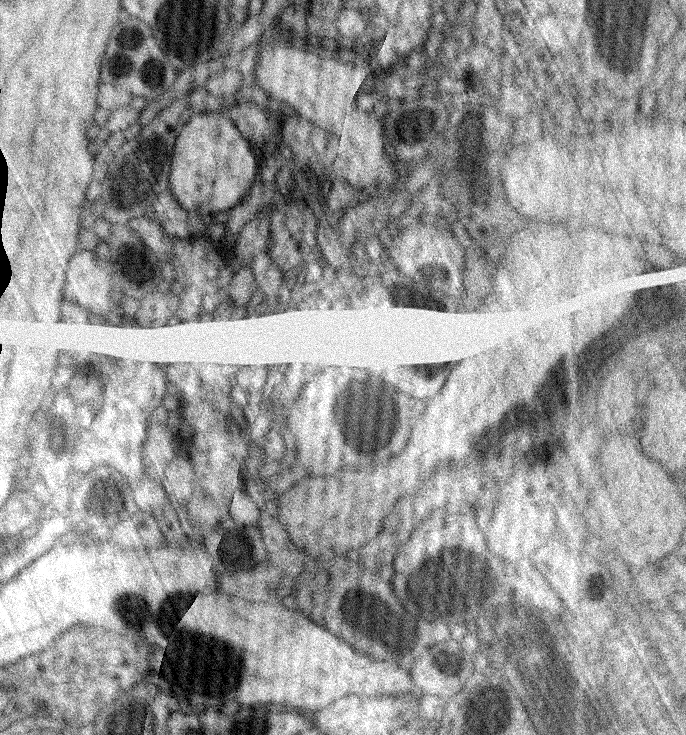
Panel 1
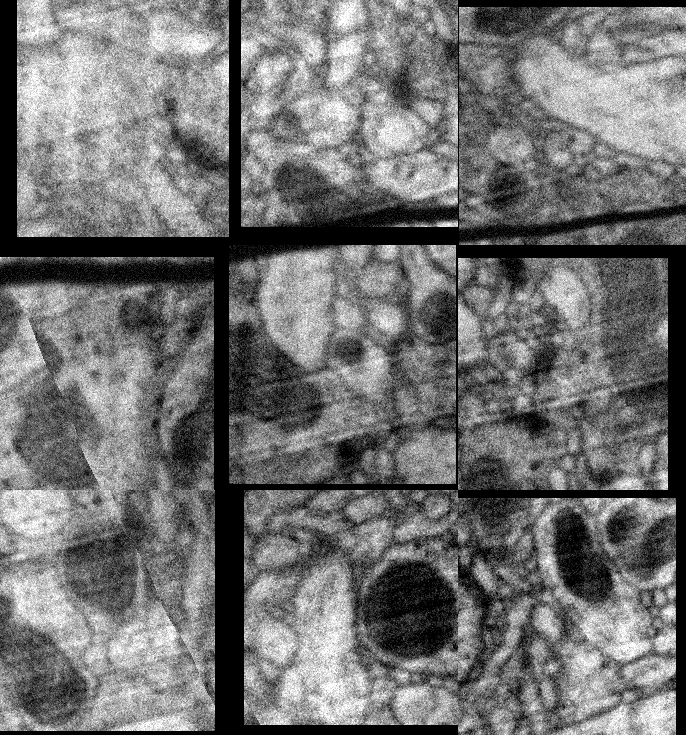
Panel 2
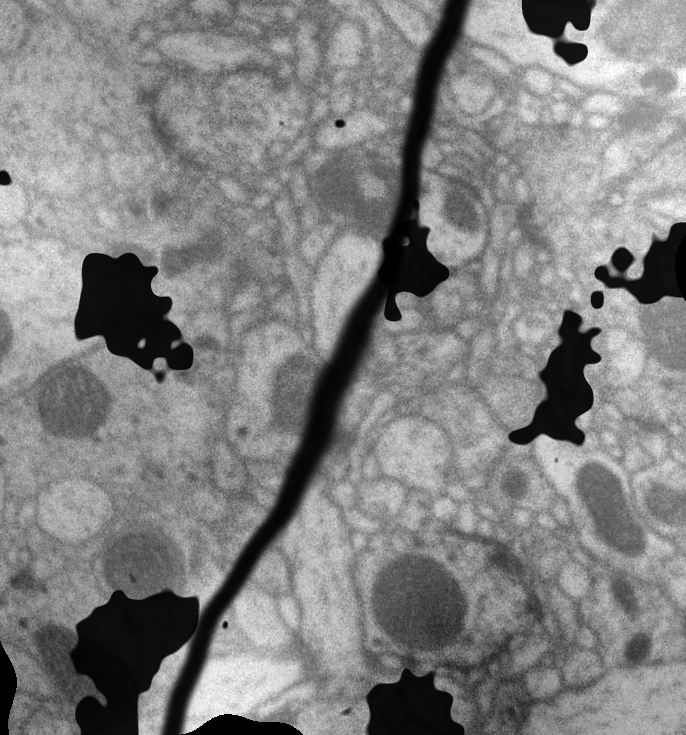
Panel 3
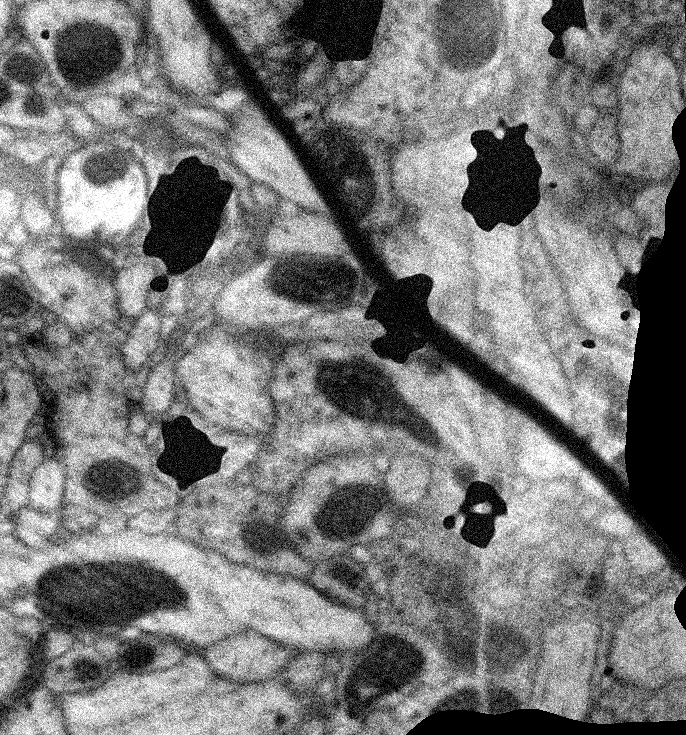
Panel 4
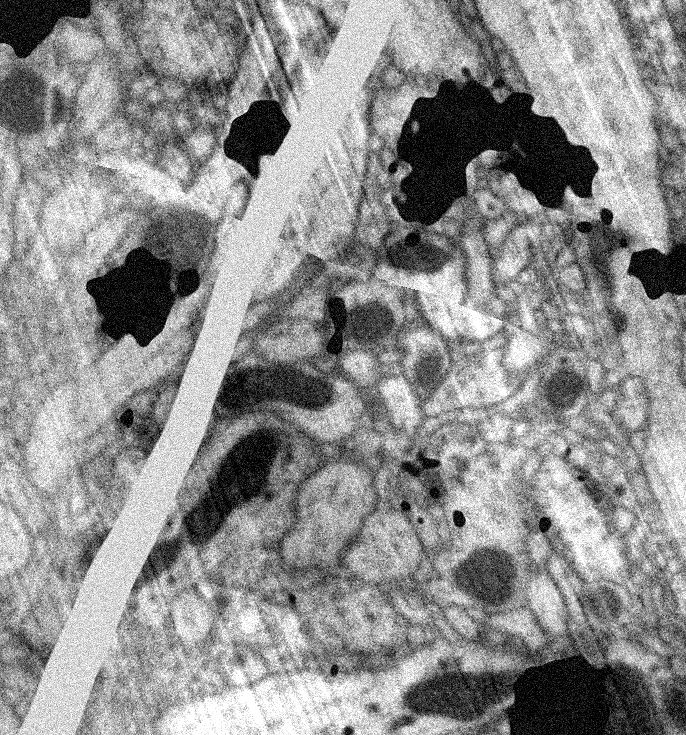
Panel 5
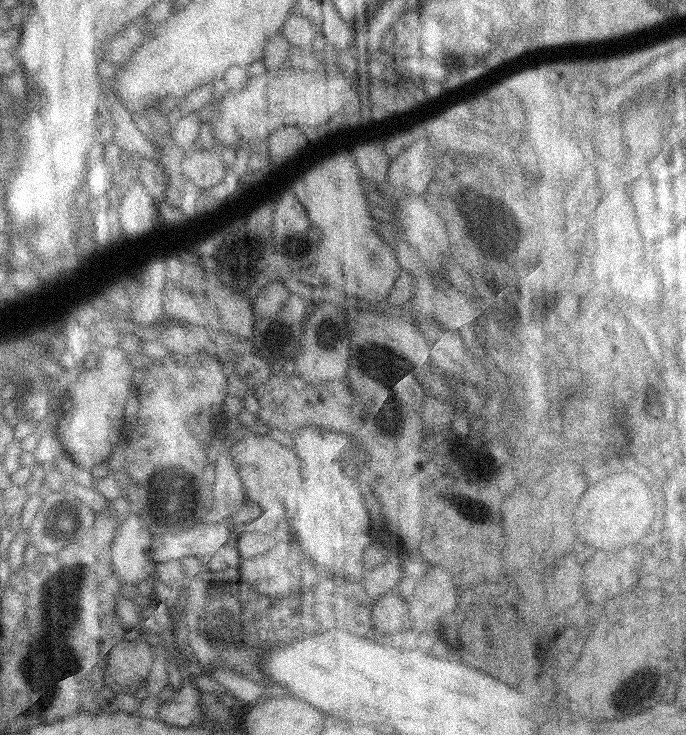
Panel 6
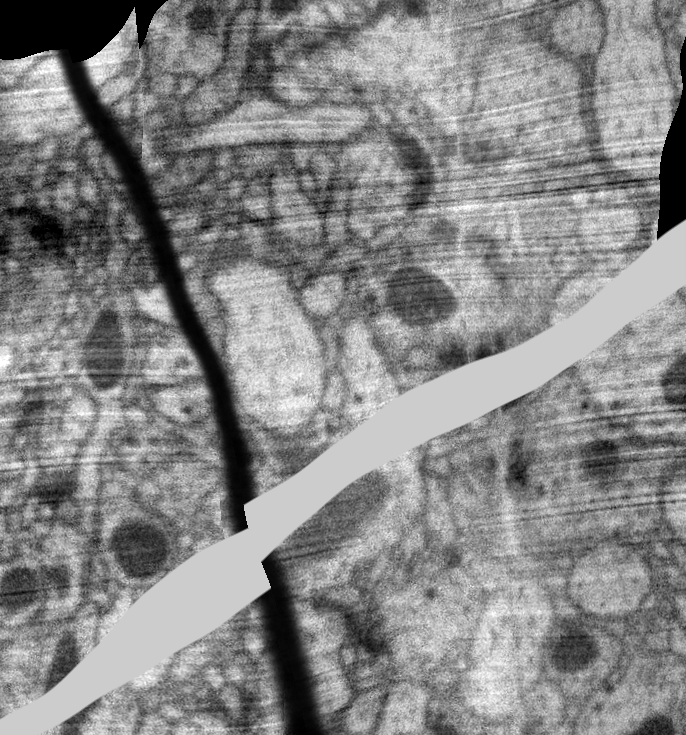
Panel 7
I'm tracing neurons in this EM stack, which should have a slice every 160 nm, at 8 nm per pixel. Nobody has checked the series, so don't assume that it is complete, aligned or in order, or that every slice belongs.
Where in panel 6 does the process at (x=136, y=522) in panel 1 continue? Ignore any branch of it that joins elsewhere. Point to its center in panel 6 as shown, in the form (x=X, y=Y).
(x=202, y=540)

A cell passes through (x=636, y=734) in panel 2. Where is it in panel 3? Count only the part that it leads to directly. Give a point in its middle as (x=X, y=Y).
(x=634, y=710)

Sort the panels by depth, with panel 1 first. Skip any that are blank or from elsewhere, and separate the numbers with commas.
1, 4, 5, 6, 7, 3, 2

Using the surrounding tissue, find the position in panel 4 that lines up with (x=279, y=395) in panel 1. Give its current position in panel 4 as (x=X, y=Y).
(x=164, y=333)

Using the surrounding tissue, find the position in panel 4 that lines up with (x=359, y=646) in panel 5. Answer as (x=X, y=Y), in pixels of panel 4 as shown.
(x=227, y=546)

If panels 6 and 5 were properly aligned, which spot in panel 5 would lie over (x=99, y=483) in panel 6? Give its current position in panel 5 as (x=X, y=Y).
(x=570, y=570)

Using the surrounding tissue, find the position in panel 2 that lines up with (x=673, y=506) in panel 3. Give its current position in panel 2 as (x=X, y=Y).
(x=639, y=545)

